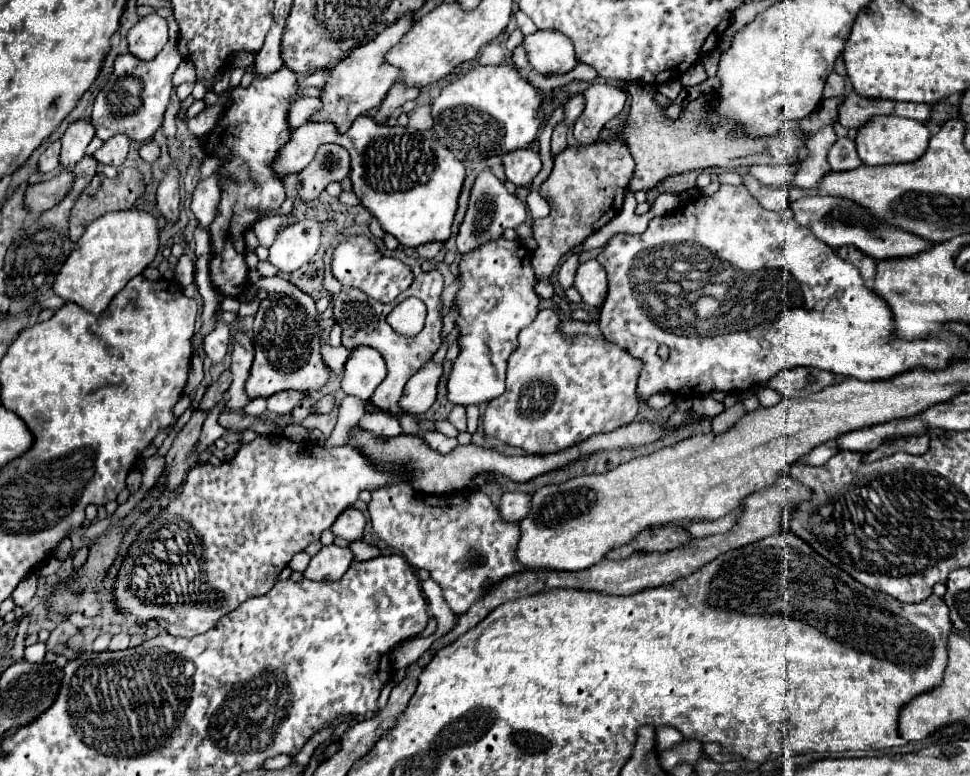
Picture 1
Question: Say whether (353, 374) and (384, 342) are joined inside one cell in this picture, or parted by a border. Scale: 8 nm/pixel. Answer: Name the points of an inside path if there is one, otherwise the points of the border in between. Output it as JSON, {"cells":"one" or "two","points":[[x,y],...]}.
{"cells":"two","points":[[350,350],[354,350],[359,346],[370,346],[379,351],[384,358],[387,375],[382,384],[374,391],[370,400]]}

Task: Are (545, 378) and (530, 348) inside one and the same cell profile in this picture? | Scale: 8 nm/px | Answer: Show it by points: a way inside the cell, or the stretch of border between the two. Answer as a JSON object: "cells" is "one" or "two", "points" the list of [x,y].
{"cells":"one","points":[[538,371]]}

